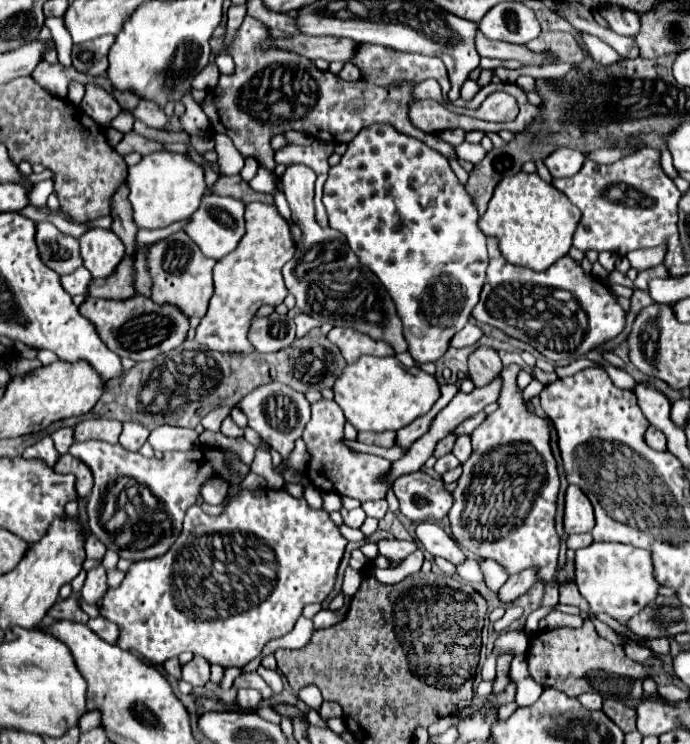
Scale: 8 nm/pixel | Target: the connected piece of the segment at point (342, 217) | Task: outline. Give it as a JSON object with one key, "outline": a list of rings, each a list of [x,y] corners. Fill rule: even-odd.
{"outline":[[[375,124],[373,128],[365,128],[365,132],[359,132],[349,144],[347,144],[347,152],[341,156],[341,162],[337,166],[333,166],[329,170],[329,178],[325,182],[325,194],[323,194],[323,204],[327,208],[327,216],[329,216],[329,226],[339,230],[345,238],[349,248],[355,252],[355,256],[361,260],[363,266],[367,266],[385,286],[387,294],[391,296],[397,314],[401,316],[403,322],[403,336],[409,344],[409,354],[415,358],[417,364],[425,364],[425,362],[435,362],[439,360],[447,348],[449,348],[449,340],[453,334],[457,334],[471,318],[471,312],[479,300],[481,294],[481,286],[485,282],[485,270],[489,266],[489,256],[487,256],[487,246],[485,246],[485,234],[477,228],[477,208],[473,206],[465,186],[457,180],[457,176],[453,174],[449,160],[445,156],[441,156],[437,150],[429,148],[427,144],[423,144],[421,140],[413,138],[413,136],[405,136],[403,132],[397,132],[397,128],[389,128],[389,124]]]}

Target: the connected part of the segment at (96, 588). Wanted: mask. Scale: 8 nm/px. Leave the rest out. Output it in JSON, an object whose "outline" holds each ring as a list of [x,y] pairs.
{"outline":[[[99,564],[97,568],[93,568],[93,570],[87,572],[87,580],[85,580],[85,586],[81,590],[81,598],[87,604],[99,606],[101,600],[103,600],[103,596],[107,594],[107,590],[109,590],[109,586],[107,586],[107,572]]]}

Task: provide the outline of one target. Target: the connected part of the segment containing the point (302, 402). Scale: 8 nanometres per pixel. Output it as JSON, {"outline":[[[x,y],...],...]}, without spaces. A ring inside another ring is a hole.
{"outline":[[[271,382],[271,384],[255,388],[249,396],[245,396],[245,400],[239,402],[239,408],[247,414],[249,426],[263,440],[267,440],[271,448],[279,450],[283,458],[287,458],[287,454],[293,450],[295,440],[301,438],[305,424],[309,422],[309,416],[311,416],[311,404],[307,402],[307,398],[301,392],[295,392],[293,388],[281,382]]]}

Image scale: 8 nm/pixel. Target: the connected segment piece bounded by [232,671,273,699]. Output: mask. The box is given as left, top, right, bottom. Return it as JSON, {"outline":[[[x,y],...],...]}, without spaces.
{"outline":[[[255,672],[240,674],[234,681],[232,688],[239,690],[243,687],[250,687],[261,692],[263,699],[269,699],[273,696],[271,688],[266,682]]]}

